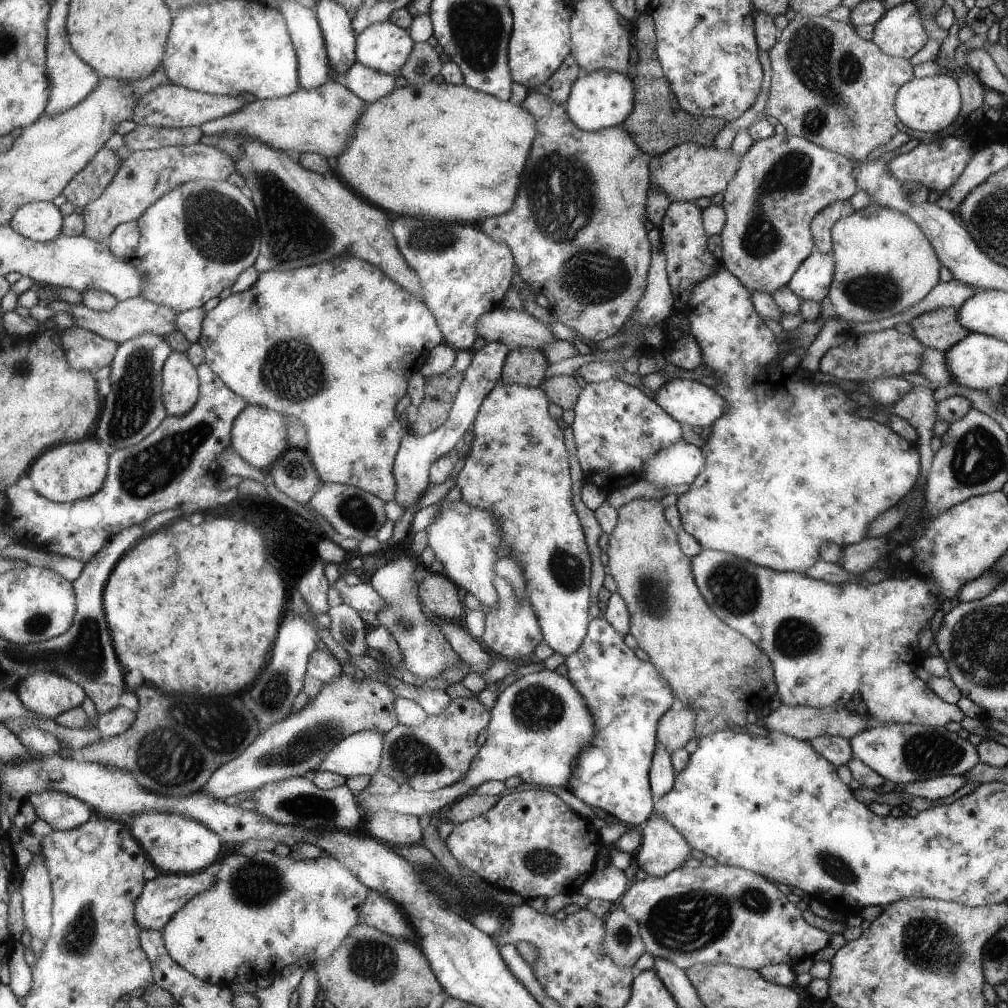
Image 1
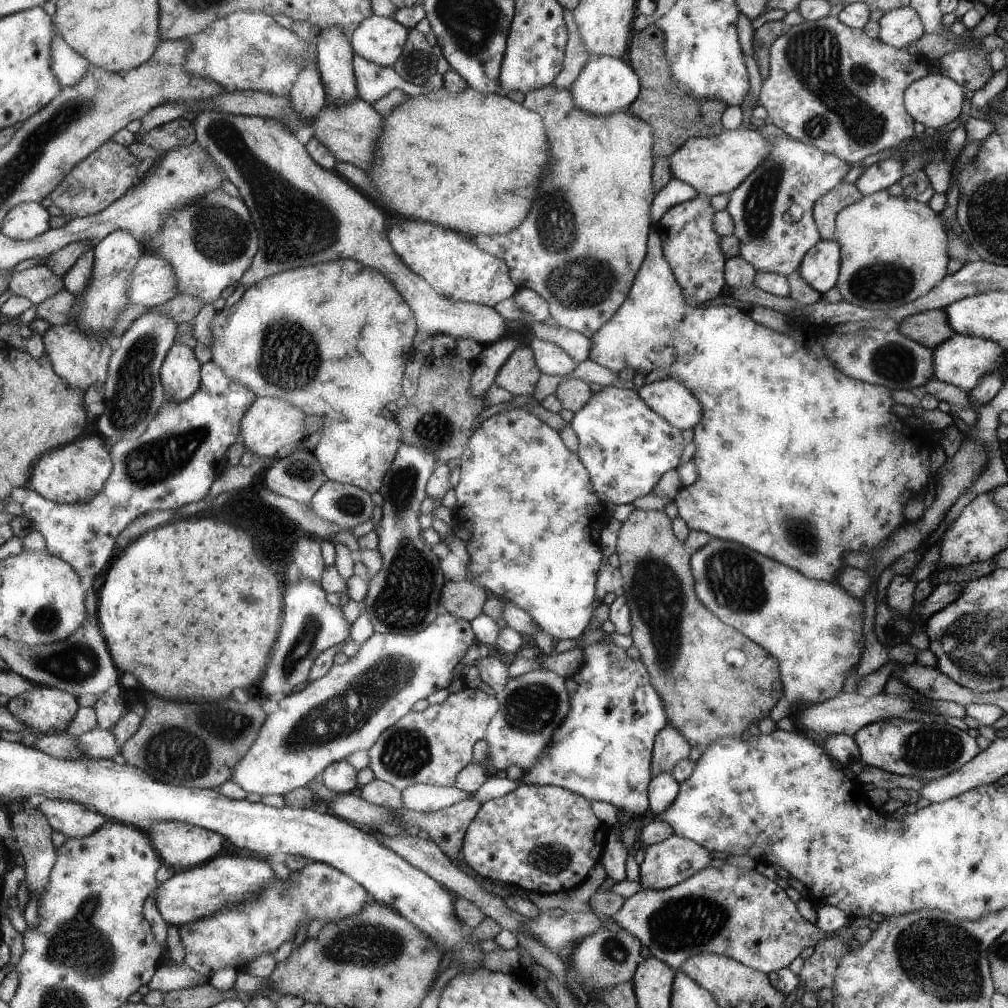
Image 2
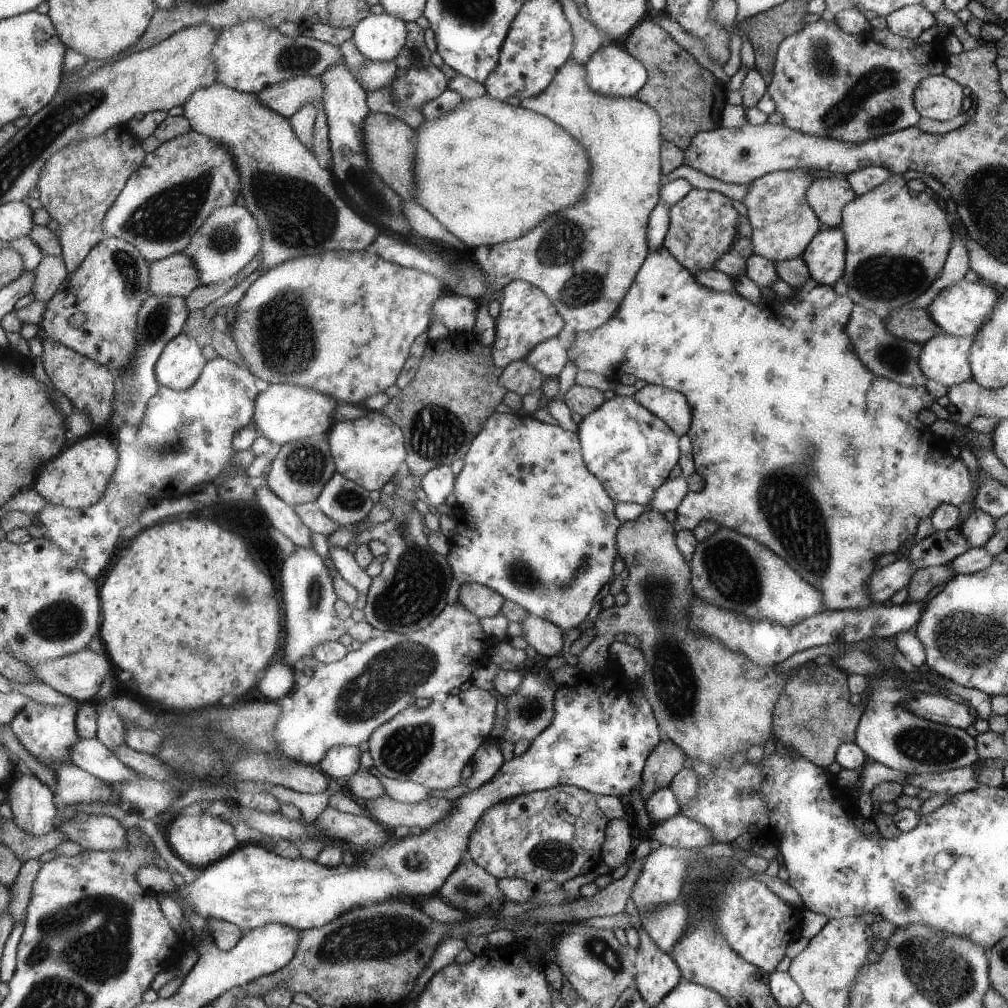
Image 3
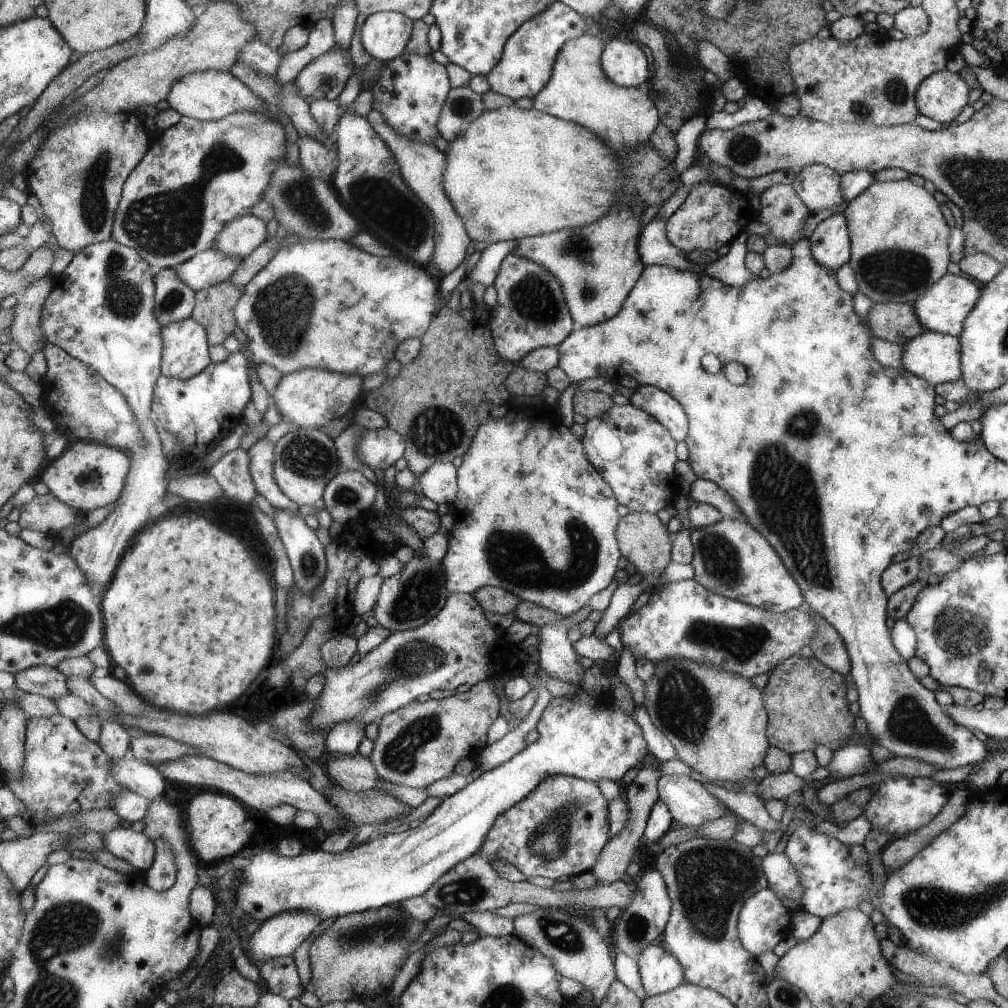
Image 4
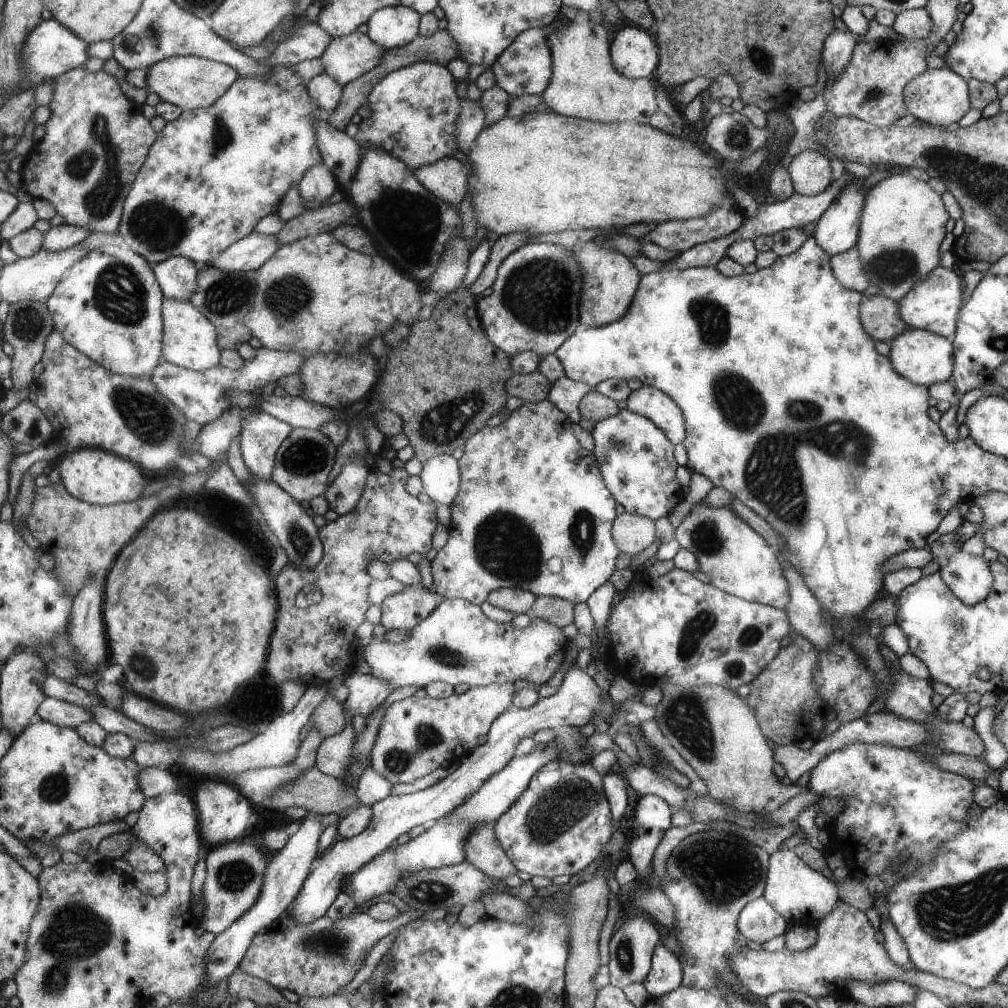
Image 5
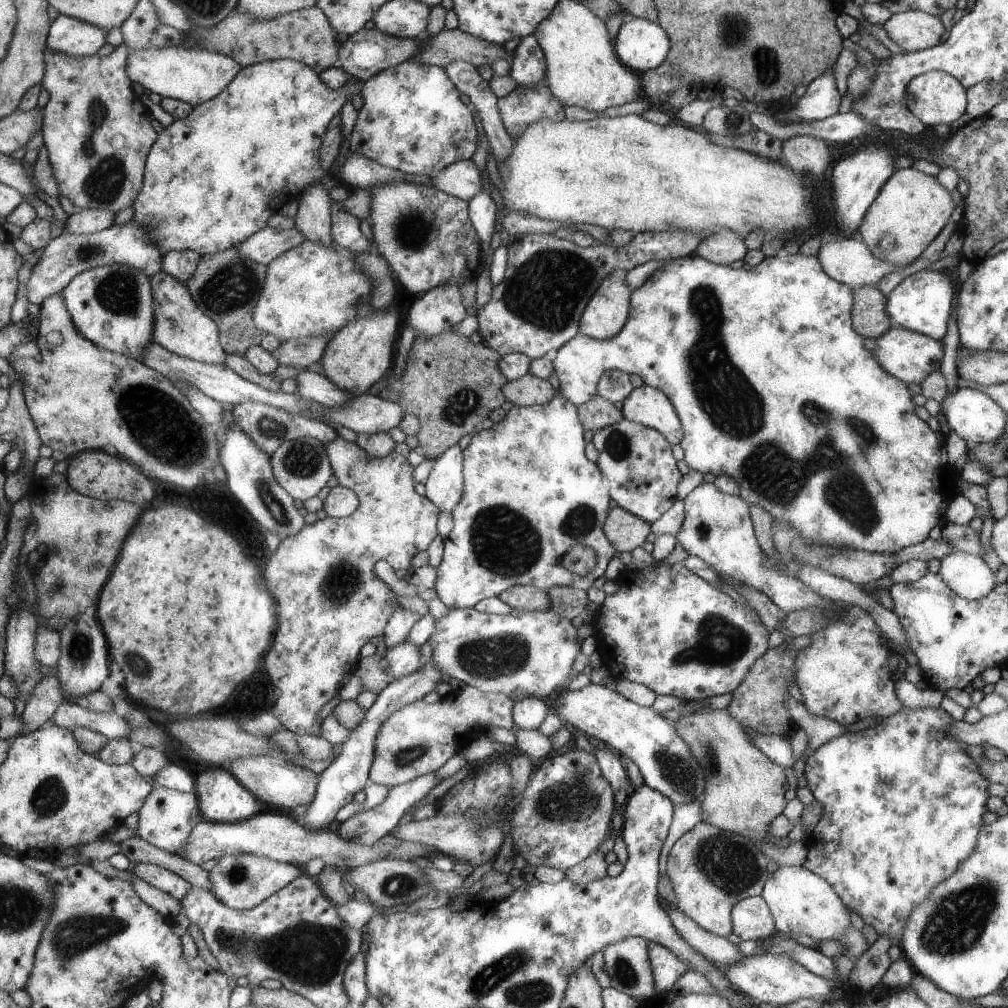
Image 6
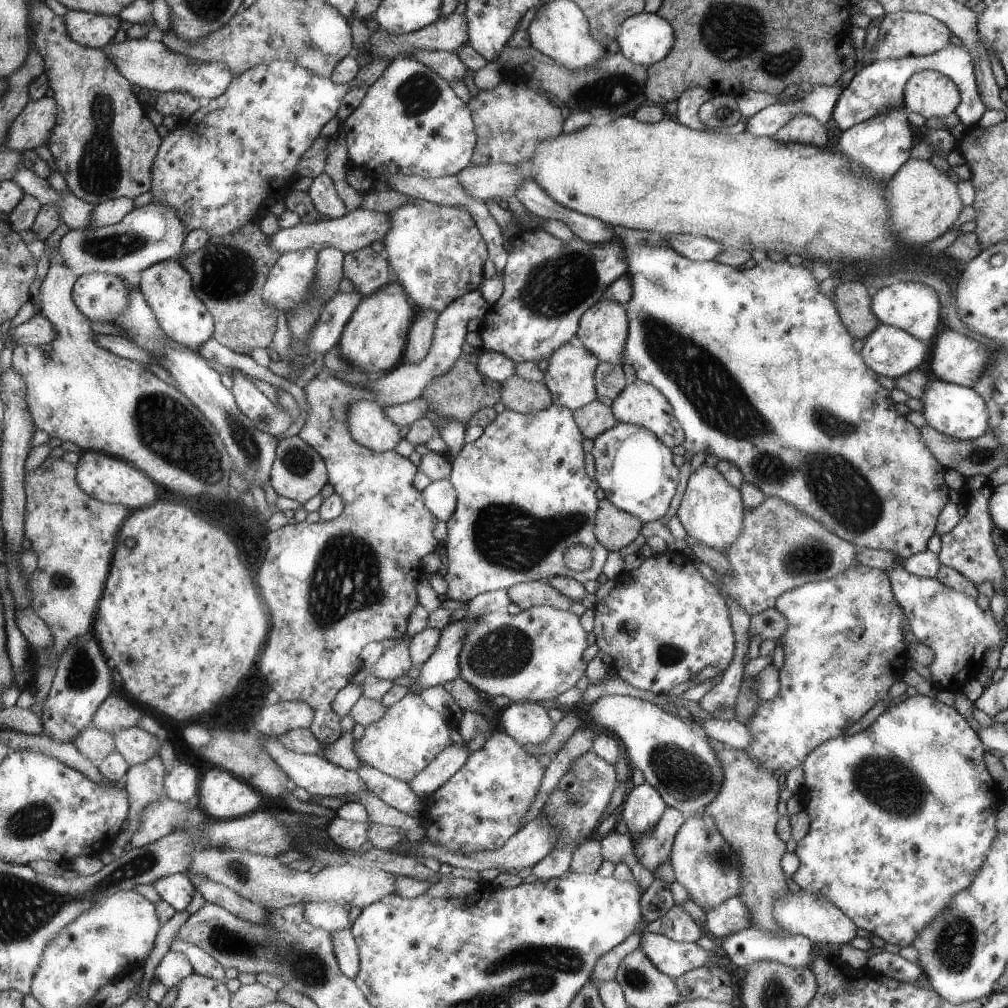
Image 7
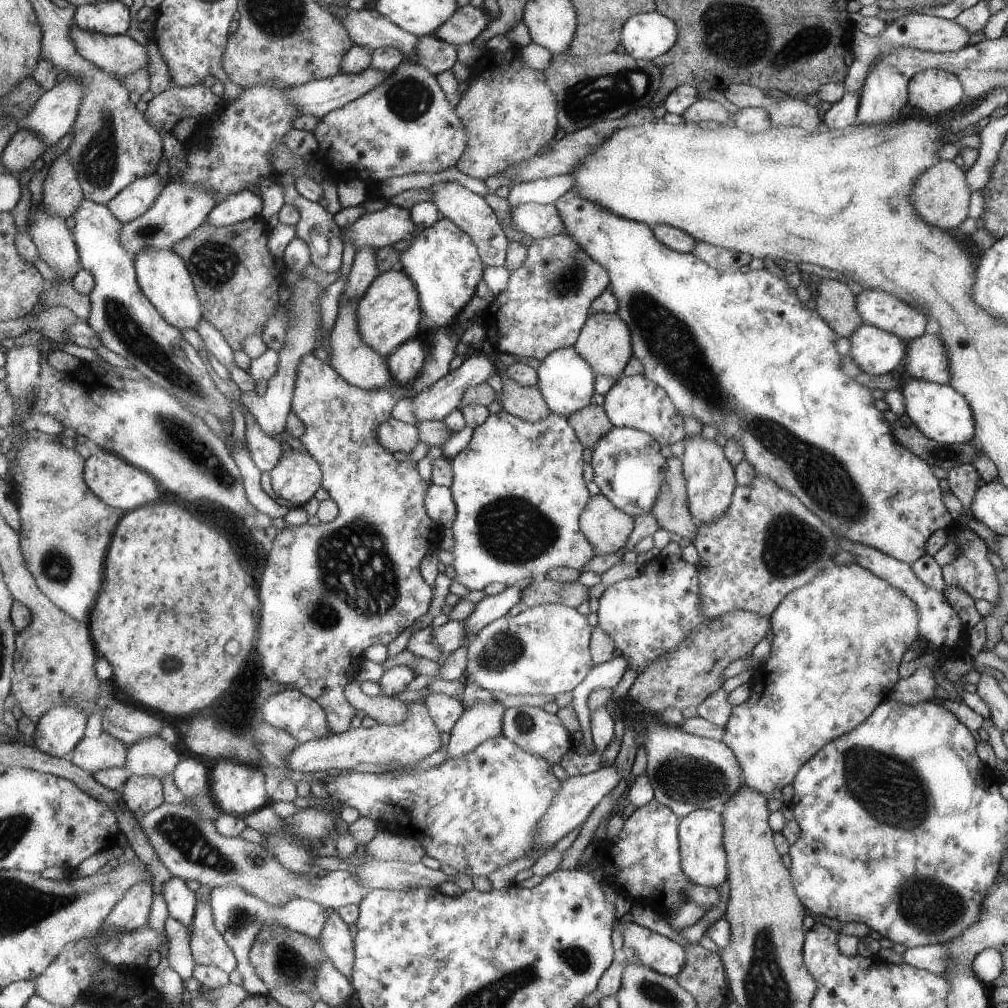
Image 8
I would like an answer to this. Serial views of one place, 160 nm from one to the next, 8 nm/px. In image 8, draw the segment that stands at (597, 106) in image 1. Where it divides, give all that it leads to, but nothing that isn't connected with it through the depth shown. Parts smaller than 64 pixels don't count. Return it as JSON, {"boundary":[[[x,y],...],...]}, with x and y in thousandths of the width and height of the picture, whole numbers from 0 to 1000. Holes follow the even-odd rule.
{"boundary":[[[651,11],[626,17],[618,26],[614,45],[627,58],[648,61],[672,41],[672,24]]]}

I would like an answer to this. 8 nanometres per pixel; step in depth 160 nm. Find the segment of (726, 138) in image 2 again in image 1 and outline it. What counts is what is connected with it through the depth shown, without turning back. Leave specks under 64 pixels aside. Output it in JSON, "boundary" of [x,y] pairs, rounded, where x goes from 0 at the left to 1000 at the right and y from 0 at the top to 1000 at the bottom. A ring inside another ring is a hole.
{"boundary":[[[674,142],[662,151],[647,155],[643,159],[645,183],[653,185],[665,200],[686,199],[697,194],[705,196],[711,190],[717,190],[732,168],[734,155],[725,148],[712,148],[705,144],[691,142]]]}

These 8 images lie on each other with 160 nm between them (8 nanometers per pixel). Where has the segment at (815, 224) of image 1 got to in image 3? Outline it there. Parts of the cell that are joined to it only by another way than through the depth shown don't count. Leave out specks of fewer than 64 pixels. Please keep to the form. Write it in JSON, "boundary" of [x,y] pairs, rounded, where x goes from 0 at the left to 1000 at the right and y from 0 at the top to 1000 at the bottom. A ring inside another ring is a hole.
{"boundary":[[[820,174],[819,177],[807,179],[800,190],[800,199],[812,213],[814,225],[832,225],[835,220],[835,208],[849,195],[843,182],[836,174]]]}

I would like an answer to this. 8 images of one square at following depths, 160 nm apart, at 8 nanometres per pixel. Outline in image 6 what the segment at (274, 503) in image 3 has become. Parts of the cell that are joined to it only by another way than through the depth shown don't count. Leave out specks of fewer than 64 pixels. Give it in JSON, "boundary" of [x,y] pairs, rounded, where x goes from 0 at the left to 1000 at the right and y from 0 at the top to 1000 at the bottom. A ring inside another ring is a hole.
{"boundary":[[[240,398],[231,405],[231,416],[244,427],[245,433],[259,444],[263,446],[267,452],[270,452],[283,440],[283,438],[300,435],[301,433],[311,433],[318,437],[318,438],[326,440],[336,432],[328,423],[324,423],[320,418],[313,416],[305,416],[304,414],[284,409],[268,402],[260,401],[254,398]]]}

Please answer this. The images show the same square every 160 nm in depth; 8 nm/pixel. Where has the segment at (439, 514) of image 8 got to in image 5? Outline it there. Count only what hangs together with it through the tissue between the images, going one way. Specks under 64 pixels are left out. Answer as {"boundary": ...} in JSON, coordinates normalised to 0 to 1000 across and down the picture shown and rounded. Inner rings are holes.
{"boundary":[[[438,450],[420,460],[416,470],[421,488],[436,501],[447,502],[458,479],[456,457]]]}

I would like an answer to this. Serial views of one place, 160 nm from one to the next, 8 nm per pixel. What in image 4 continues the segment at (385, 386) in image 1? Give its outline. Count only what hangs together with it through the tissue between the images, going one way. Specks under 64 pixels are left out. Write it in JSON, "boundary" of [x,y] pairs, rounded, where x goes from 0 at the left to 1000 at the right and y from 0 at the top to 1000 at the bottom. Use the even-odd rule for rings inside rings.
{"boundary":[[[324,237],[297,239],[279,246],[273,253],[273,256],[265,264],[262,264],[261,268],[258,268],[255,274],[242,285],[243,290],[233,305],[233,313],[238,325],[238,331],[245,340],[245,345],[252,349],[253,360],[265,360],[285,372],[292,370],[294,367],[313,364],[330,367],[333,370],[350,370],[361,375],[361,373],[378,369],[380,365],[383,365],[382,363],[384,363],[386,355],[390,353],[392,356],[391,351],[397,339],[410,334],[418,336],[424,327],[427,326],[427,319],[433,313],[432,296],[434,296],[434,290],[436,290],[436,279],[433,278],[432,280],[432,276],[426,274],[420,264],[397,255],[395,252],[392,252],[392,254],[388,253],[387,255],[377,255],[376,253],[369,253],[364,249],[358,248],[355,244],[350,244],[344,239]],[[388,423],[381,426],[363,427],[357,437],[356,450],[371,468],[382,466],[402,453],[403,437]]]}

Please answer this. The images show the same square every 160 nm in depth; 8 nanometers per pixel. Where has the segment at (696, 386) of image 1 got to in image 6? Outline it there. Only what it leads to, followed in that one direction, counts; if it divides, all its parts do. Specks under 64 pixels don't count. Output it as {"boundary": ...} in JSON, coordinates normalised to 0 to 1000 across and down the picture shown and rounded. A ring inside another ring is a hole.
{"boundary":[[[641,382],[627,385],[616,401],[620,416],[652,427],[665,441],[673,441],[677,438],[677,421],[673,411],[665,397],[653,386]]]}

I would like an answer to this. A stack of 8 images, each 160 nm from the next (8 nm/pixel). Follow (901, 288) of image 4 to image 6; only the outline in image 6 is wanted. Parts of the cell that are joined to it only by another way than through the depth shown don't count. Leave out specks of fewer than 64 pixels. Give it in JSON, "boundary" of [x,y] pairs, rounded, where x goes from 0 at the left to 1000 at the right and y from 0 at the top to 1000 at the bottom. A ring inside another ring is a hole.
{"boundary":[[[896,167],[884,173],[874,191],[864,200],[851,226],[850,236],[860,244],[864,254],[892,266],[902,264],[932,232],[945,208],[941,190],[930,181],[929,175],[906,167]]]}

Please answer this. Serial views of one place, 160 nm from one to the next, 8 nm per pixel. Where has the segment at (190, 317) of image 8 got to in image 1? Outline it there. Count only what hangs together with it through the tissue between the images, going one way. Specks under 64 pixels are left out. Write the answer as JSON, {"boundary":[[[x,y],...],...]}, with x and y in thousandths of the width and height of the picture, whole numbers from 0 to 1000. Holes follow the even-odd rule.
{"boundary":[[[172,347],[162,364],[162,397],[168,412],[183,414],[198,394],[196,363],[186,350]]]}

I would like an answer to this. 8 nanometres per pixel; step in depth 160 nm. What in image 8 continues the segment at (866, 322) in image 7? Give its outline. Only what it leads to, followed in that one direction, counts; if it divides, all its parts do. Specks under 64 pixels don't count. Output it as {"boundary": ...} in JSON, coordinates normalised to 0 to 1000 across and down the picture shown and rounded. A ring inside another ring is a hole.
{"boundary":[[[814,277],[811,282],[809,307],[834,335],[842,335],[855,322],[848,288],[832,278]]]}

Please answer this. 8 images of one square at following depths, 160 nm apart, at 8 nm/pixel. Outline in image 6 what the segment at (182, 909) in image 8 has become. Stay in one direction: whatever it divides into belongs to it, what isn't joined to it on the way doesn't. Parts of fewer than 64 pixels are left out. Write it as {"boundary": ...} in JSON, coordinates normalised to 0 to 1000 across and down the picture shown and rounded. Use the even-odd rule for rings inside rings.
{"boundary":[[[149,856],[134,857],[133,868],[152,880],[170,887],[172,891],[181,895],[186,890],[186,885],[189,883],[190,878],[184,872],[173,867],[164,861]]]}

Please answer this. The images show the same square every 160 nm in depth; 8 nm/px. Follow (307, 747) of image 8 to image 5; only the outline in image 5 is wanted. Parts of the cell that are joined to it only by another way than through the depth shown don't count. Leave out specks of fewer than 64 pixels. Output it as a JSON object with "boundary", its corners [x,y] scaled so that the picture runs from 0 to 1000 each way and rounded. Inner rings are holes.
{"boundary":[[[489,678],[482,682],[466,682],[458,688],[449,688],[446,691],[432,693],[428,690],[416,692],[413,688],[391,696],[382,709],[374,738],[370,743],[369,761],[379,768],[386,776],[396,778],[397,776],[412,776],[414,772],[420,772],[434,764],[441,755],[457,756],[473,740],[473,732],[477,728],[484,730],[490,716],[506,702],[507,691],[510,690],[511,683],[508,679]]]}

